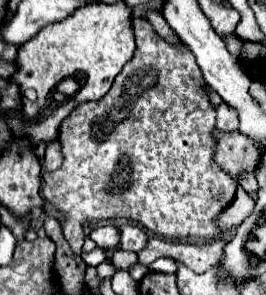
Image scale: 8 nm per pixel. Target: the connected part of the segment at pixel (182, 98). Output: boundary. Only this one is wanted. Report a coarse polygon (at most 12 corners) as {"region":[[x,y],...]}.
{"region":[[190,49],[134,57],[58,135],[42,195],[86,221],[218,239],[238,187]]}

